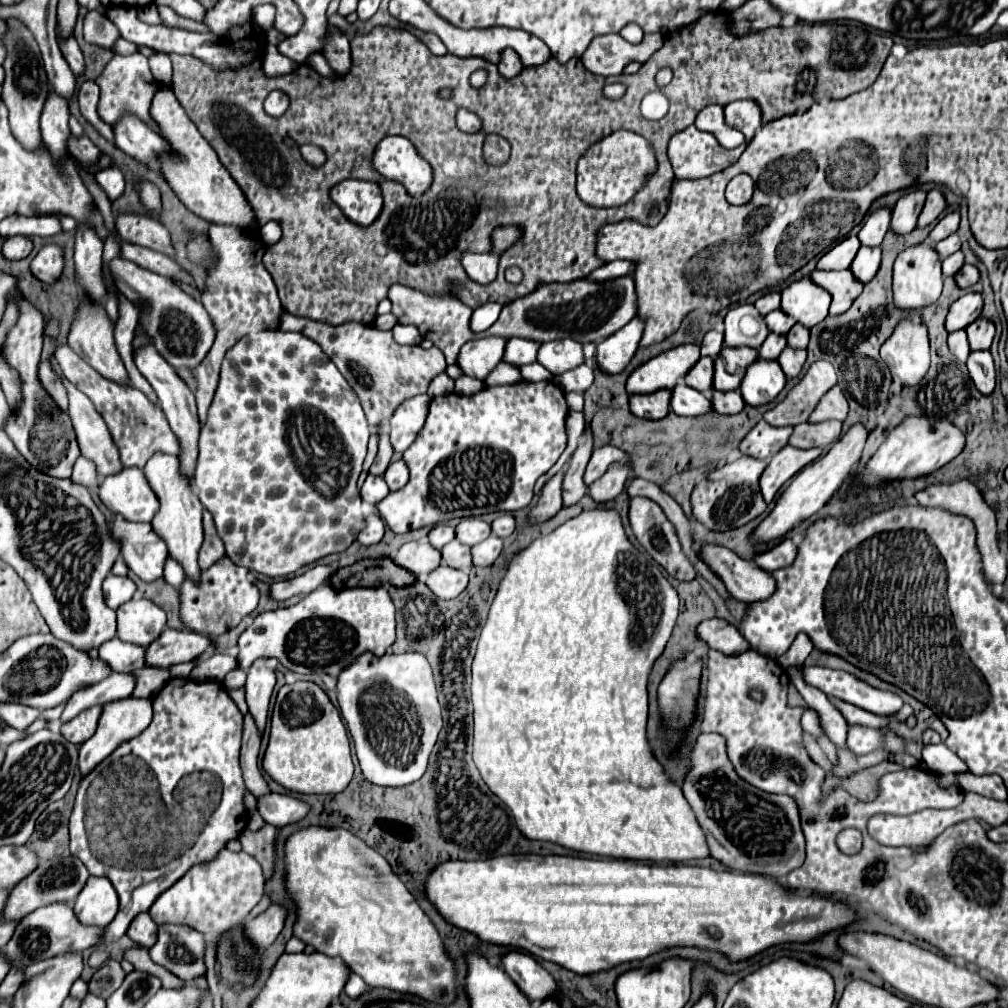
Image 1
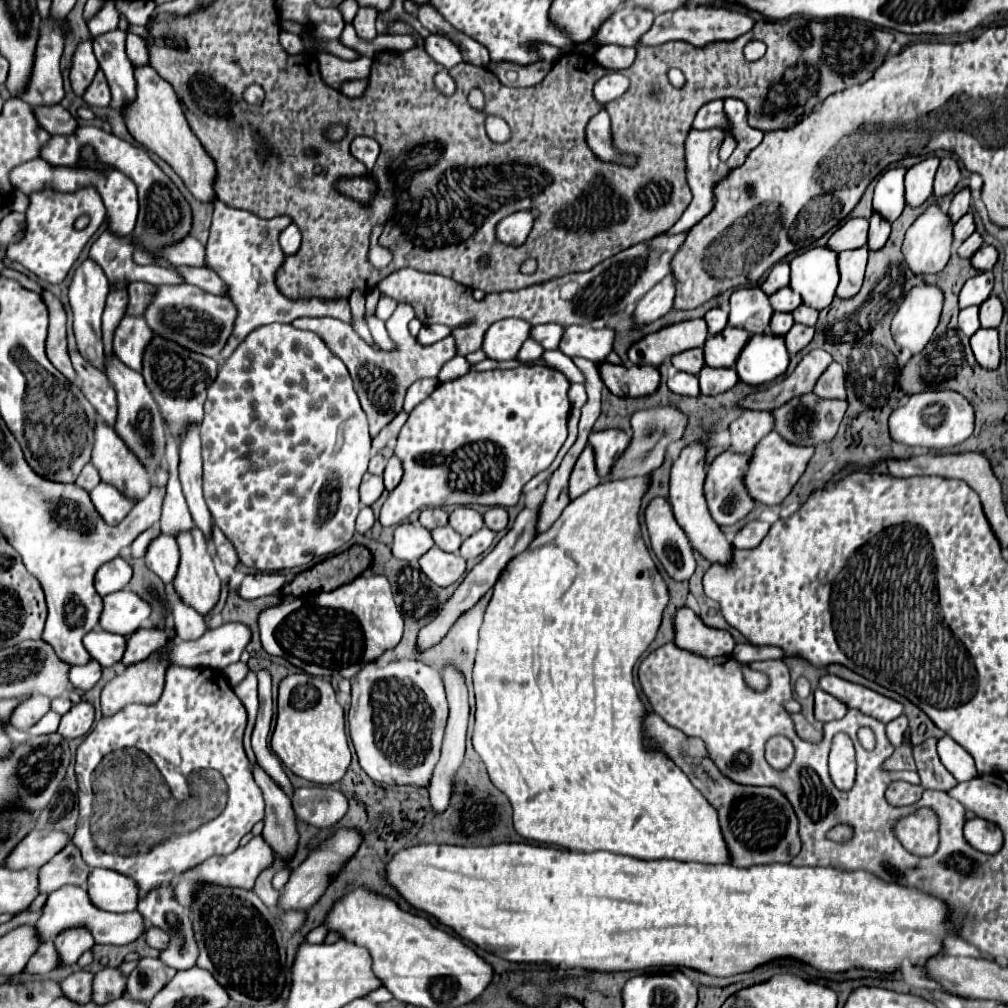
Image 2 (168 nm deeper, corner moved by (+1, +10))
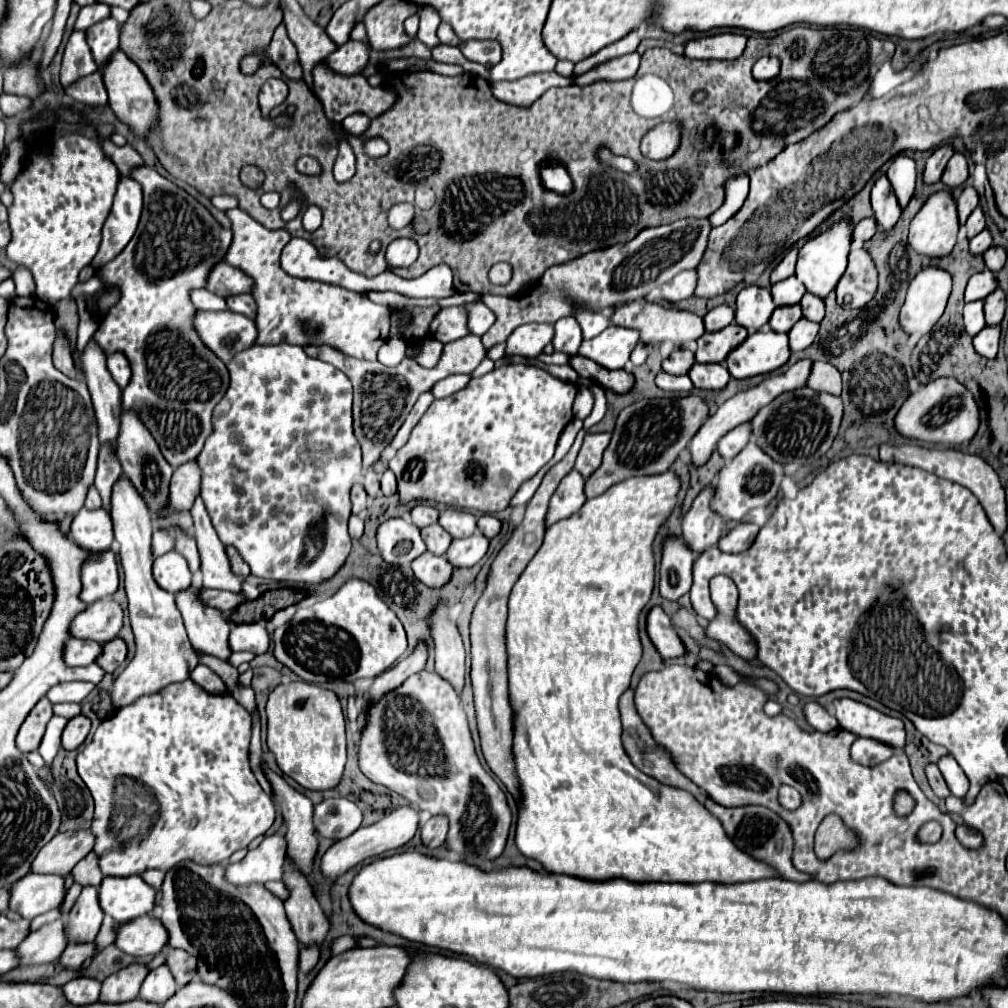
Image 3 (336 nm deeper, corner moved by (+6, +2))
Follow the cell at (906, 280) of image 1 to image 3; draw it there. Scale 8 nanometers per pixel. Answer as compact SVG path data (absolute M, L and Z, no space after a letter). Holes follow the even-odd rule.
M948 189L932 193L910 223L908 243L922 255L948 255L958 235L956 199Z

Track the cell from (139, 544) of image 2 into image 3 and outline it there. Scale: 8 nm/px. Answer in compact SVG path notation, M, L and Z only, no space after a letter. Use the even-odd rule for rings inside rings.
M156 529L154 531L154 541L152 541L152 547L156 549L154 551L154 555L158 557L158 555L164 555L164 553L168 553L172 547L174 547L174 541L172 541L172 537L164 531L160 531L160 529Z

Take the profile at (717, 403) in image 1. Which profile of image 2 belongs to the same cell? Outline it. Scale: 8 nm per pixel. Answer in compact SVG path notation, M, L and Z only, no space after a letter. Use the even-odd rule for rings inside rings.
M703 367L699 373L699 383L701 383L701 393L703 395L719 395L735 387L739 381L735 369L711 369Z

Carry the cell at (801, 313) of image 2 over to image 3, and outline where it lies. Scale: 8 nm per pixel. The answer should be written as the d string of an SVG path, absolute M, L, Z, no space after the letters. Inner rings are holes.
M806 293L806 295L802 297L800 305L802 305L802 313L804 313L806 319L822 321L822 317L824 317L824 309L826 309L824 299L818 299L818 295L810 295L810 293Z

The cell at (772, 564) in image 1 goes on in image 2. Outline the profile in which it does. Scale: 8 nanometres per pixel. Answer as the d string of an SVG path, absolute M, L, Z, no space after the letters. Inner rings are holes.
M749 521L737 533L737 537L733 539L733 547L735 549L751 549L751 547L759 545L765 539L765 535L767 535L769 529L771 529L771 525L765 523L765 521Z

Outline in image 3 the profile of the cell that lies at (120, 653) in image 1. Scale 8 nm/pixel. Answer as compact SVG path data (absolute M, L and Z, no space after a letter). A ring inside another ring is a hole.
M70 639L64 643L64 663L68 667L86 667L96 661L102 647L90 639Z

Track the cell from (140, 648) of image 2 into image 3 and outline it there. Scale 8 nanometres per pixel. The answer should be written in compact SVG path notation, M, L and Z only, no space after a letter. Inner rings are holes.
M116 637L116 639L112 639L110 643L104 643L104 645L102 645L102 655L98 655L96 663L98 663L104 671L112 673L116 667L120 667L120 665L124 663L126 653L128 653L126 643L124 643L120 637Z

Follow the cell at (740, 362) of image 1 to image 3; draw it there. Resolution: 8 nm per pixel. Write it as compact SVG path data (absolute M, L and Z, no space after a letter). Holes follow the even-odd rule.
M736 323L728 325L722 331L704 333L698 339L696 361L698 363L722 363L728 357L728 353L736 349L746 337L748 337L748 331L744 327L738 327Z

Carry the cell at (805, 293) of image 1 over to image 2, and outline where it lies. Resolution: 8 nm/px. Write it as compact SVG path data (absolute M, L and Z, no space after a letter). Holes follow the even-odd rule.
M825 247L809 249L791 261L789 287L799 291L807 307L815 307L817 311L825 309L833 301L837 283L837 253Z

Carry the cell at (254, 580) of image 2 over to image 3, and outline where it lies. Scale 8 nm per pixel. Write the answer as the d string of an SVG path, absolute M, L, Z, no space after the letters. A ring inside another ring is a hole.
M200 589L198 597L202 599L202 603L206 603L208 607L214 607L214 609L220 609L222 613L224 611L232 611L236 609L242 601L246 601L244 593L236 595L236 593L230 593L230 591L210 591L210 589Z

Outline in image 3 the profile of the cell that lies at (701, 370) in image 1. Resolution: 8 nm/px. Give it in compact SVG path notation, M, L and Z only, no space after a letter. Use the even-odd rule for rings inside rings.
M678 347L670 353L668 359L662 361L662 369L666 373L672 373L672 375L686 375L690 371L690 367L694 365L694 351L692 349L686 349L686 347Z

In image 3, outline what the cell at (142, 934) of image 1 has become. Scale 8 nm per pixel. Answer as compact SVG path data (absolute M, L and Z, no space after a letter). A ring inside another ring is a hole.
M166 947L164 951L168 951L168 961L166 965L170 967L178 987L184 987L186 983L194 981L196 977L196 969L198 969L198 959L194 959L194 955L182 951L182 949L172 949Z

